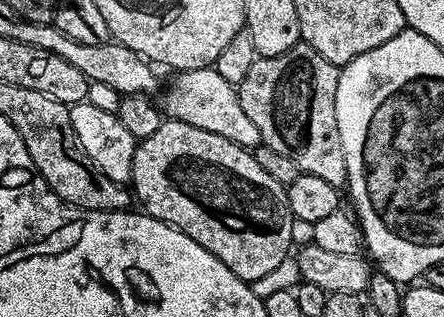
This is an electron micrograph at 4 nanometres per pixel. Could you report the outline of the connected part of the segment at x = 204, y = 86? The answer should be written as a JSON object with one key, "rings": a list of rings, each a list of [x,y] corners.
{"rings":[[[213,67],[179,71],[173,78],[174,88],[160,99],[166,119],[184,121],[188,125],[196,125],[196,129],[208,129],[208,133],[216,133],[216,137],[224,137],[247,149],[262,143],[260,129],[256,129],[248,113],[244,113],[244,105],[240,105],[237,86],[224,81],[224,77],[220,77]]]}

